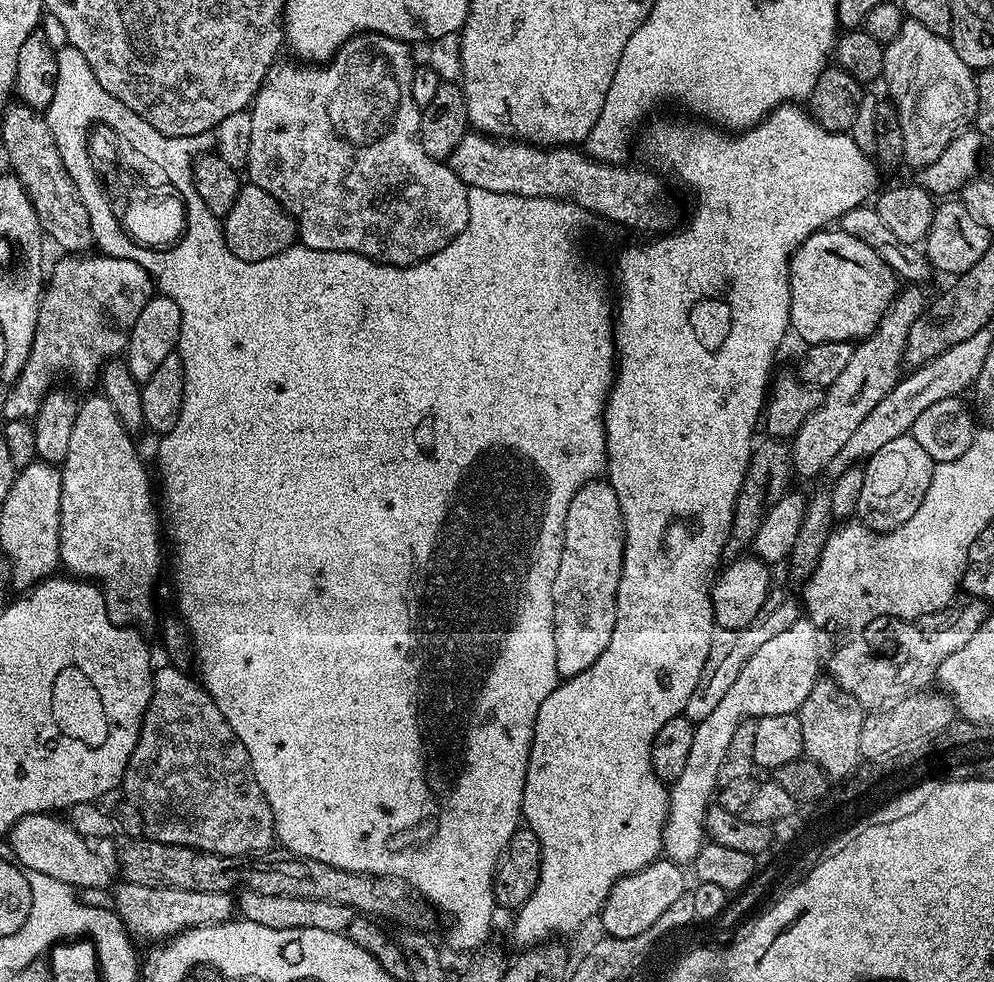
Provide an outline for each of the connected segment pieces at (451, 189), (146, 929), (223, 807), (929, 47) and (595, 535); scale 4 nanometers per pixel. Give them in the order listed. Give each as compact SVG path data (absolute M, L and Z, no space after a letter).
M363 32L360 36L350 38L332 55L332 59L321 63L319 66L309 66L304 62L296 64L277 63L268 71L268 76L260 83L256 92L256 99L250 105L251 135L248 161L246 165L247 179L258 185L266 194L283 206L296 222L298 240L303 247L310 250L326 250L327 252L353 252L375 260L378 264L393 264L395 268L405 268L423 260L429 260L435 252L442 250L462 230L466 230L466 222L470 214L468 205L468 185L464 184L449 168L447 163L432 160L422 150L420 141L420 114L421 109L414 102L410 94L410 82L414 71L412 52L407 43L395 40L386 34L377 32Z
M127 882L118 884L114 888L114 911L119 914L124 927L136 938L141 936L144 940L164 942L188 931L189 928L201 928L207 924L222 924L226 920L233 919L234 916L234 900L227 892L151 888Z
M157 667L152 673L152 697L148 703L144 721L140 723L138 742L134 746L134 754L130 754L130 762L126 766L126 774L122 785L122 792L128 795L125 797L142 814L144 836L149 840L157 840L163 844L173 844L183 848L197 848L203 852L213 852L223 856L251 856L253 854L267 853L269 851L267 848L274 844L276 840L276 819L272 816L270 806L254 778L252 767L250 766L250 758L246 754L246 746L242 746L242 742L236 737L234 730L230 730L222 710L218 710L218 706L212 700L212 697L209 696L208 691L205 690L203 683L197 682L195 679L192 681L184 673L184 670L179 667L167 667Z
M905 19L903 26L892 41L884 45L884 75L882 84L888 87L887 99L896 105L898 122L902 130L902 146L904 147L905 165L919 170L934 162L946 146L949 146L964 129L976 118L976 78L977 73L962 58L958 58L958 50L954 50L951 39L947 36L930 34L922 22Z
M597 478L580 487L570 502L570 510L566 510L562 562L558 562L558 574L554 574L554 646L556 665L563 679L589 669L610 643L623 561L622 510L612 487Z

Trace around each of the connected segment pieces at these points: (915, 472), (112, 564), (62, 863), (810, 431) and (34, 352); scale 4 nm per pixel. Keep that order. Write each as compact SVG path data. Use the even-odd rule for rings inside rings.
M911 434L886 442L864 466L864 484L857 503L857 517L878 534L890 532L910 520L922 504L933 477L935 461Z
M102 394L92 396L81 403L76 410L74 430L70 434L70 450L66 450L66 458L60 468L60 485L62 486L62 506L60 507L60 563L65 573L89 582L98 582L99 587L106 593L108 615L121 626L141 626L148 624L156 616L156 608L152 605L152 587L160 576L160 524L156 521L156 508L152 505L152 488L148 485L148 472L132 445L133 437L125 431L114 414L114 406Z
M39 812L22 817L8 833L6 843L12 847L11 855L21 868L50 874L50 878L58 878L58 882L71 884L77 890L92 887L107 889L113 883L107 862L92 849L95 847L85 837L78 835L67 819L59 815Z
M923 287L905 288L905 292L904 289L897 291L895 300L876 329L853 347L850 363L823 393L818 410L808 415L796 435L791 437L792 471L797 477L823 473L834 454L838 454L838 450L842 450L842 445L850 439L850 434L854 434L862 418L866 418L866 414L870 414L870 410L874 410L874 406L878 406L878 402L882 402L882 398L886 398L886 394L902 378L900 368L904 364L906 338L926 307Z
M64 254L59 258L53 268L46 276L46 287L44 294L40 298L40 309L38 310L38 322L36 323L36 329L34 330L34 342L30 346L30 358L26 362L26 366L22 366L22 374L18 374L18 378L7 389L8 393L4 396L4 414L2 414L4 420L26 420L31 421L38 414L38 406L42 406L44 401L44 395L50 391L53 391L56 379L65 372L68 376L73 376L76 380L93 380L95 381L100 375L100 369L104 367L106 361L109 358L116 358L121 355L127 349L128 339L130 334L134 330L134 322L138 322L138 314L142 314L142 306L146 306L146 302L151 300L154 295L154 281L151 276L148 275L142 266L138 266L133 260L127 260L126 258L114 258L113 256L105 256L103 254Z

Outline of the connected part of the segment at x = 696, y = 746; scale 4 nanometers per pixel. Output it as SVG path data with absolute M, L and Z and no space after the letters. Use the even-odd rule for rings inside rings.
M801 618L790 626L790 630L782 630L782 634L769 638L750 658L746 661L746 666L742 666L738 678L734 678L734 686L726 690L722 702L718 702L718 707L706 718L702 718L694 727L694 742L690 745L690 754L686 761L686 767L682 770L682 775L678 779L671 781L668 793L668 817L664 823L664 847L663 855L667 859L673 860L675 864L688 866L695 861L706 843L706 833L704 830L704 819L708 813L710 805L718 792L718 785L721 783L720 771L722 762L726 758L726 750L730 750L730 742L734 738L734 730L745 722L755 721L761 716L772 714L796 714L800 707L809 698L815 684L821 679L822 660L820 664L820 632L817 621L811 618Z

